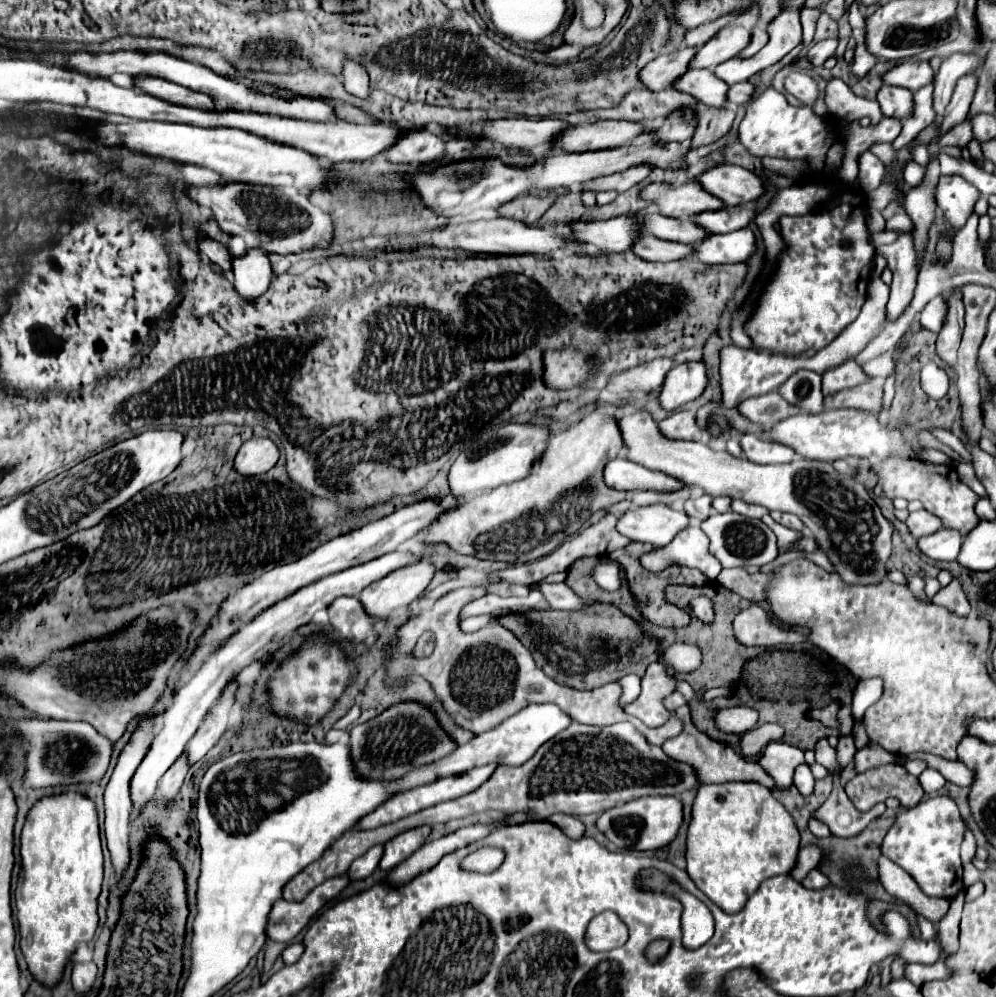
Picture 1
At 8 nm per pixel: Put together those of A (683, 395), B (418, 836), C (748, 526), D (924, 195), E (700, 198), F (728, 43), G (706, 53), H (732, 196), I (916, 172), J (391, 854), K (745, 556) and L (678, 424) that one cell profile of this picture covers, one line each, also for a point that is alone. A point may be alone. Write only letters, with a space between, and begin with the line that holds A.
A
B J
C K
D
E
F G
H
I
L

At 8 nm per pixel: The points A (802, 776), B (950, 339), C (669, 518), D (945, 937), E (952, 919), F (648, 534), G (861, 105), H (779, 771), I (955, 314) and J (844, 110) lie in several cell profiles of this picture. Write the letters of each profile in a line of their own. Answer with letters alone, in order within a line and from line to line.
A
B I
C F
D E
G J
H

